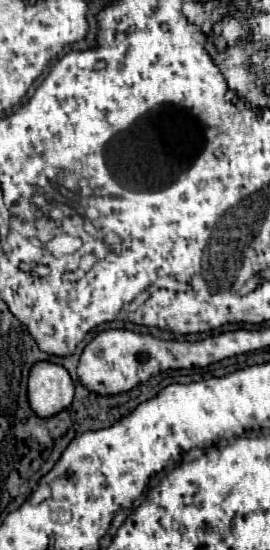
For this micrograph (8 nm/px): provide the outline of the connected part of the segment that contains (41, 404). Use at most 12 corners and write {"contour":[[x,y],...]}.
{"contour":[[36,362],[28,400],[40,418],[70,406],[68,370]]}

